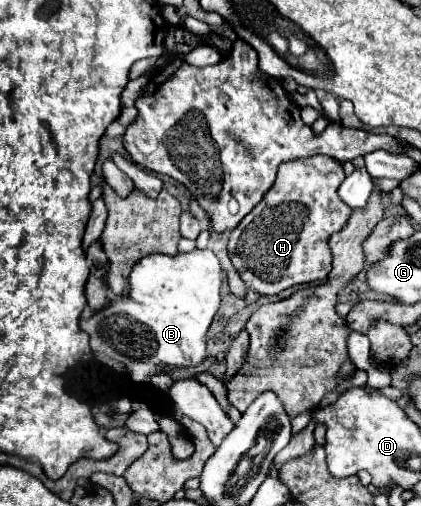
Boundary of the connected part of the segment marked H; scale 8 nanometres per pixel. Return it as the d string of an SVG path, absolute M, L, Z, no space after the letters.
M303 158L279 166L273 186L229 236L229 258L245 286L275 296L289 286L329 276L329 238L341 232L351 216L337 196L343 178L343 166L331 158Z

